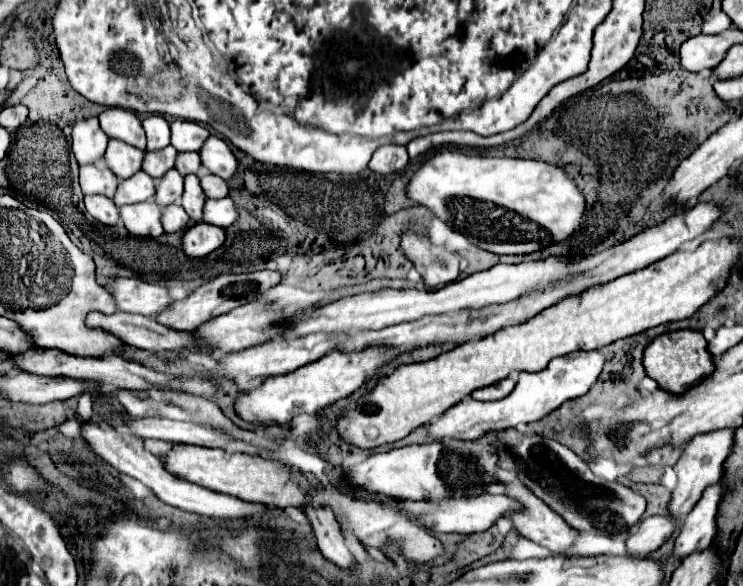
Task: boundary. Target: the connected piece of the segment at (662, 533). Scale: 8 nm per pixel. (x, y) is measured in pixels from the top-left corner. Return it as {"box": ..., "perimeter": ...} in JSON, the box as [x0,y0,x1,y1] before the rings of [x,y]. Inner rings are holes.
{"box":[626,515,674,557],"perimeter":[[[656,515],[644,519],[638,529],[626,541],[626,555],[646,557],[656,551],[666,539],[670,539],[674,531],[674,519],[670,515]]]}

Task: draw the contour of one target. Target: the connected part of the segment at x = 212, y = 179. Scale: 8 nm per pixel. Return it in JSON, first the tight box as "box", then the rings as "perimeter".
{"box":[200,175,228,199],"perimeter":[[[204,175],[200,179],[200,185],[202,185],[202,191],[206,193],[206,197],[210,197],[210,199],[220,199],[220,197],[228,195],[226,181],[216,175]]]}

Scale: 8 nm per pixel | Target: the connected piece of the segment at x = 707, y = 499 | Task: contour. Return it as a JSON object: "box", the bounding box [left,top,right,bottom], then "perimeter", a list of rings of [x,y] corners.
{"box":[672,481,726,559],"perimeter":[[[722,481],[704,491],[702,499],[684,519],[680,535],[674,541],[674,551],[672,551],[674,559],[682,559],[694,551],[704,551],[712,545],[716,537],[716,513],[724,491],[726,489]]]}

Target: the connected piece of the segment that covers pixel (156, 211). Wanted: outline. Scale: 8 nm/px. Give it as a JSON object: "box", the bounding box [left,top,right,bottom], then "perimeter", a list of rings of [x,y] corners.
{"box":[120,201,164,237],"perimeter":[[[152,201],[120,207],[122,223],[132,235],[138,237],[160,237],[164,233],[160,215],[162,215],[162,207]]]}

